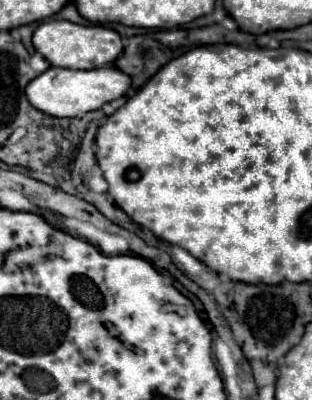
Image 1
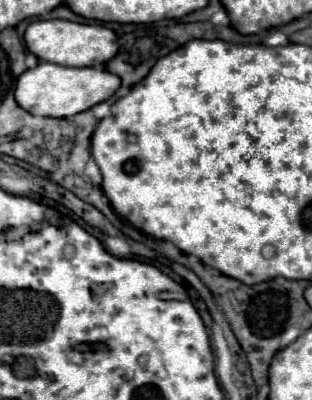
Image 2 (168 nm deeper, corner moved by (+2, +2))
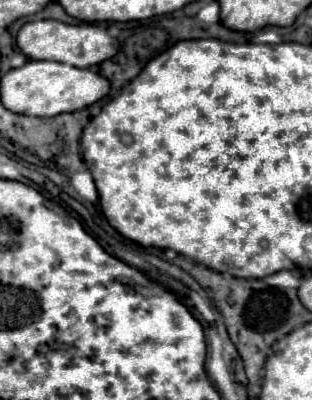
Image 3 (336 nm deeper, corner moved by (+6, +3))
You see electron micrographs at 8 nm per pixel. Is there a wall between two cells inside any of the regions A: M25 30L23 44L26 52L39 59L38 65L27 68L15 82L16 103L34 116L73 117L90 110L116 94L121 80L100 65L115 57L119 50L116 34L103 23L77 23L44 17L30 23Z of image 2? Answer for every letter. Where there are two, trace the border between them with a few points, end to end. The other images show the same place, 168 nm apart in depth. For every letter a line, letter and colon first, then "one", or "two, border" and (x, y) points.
A: two, border (39, 62), (46, 60), (66, 66), (99, 67)

